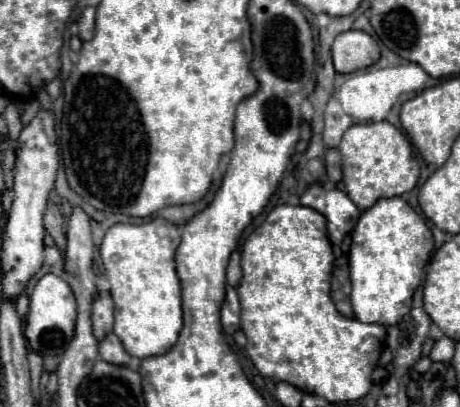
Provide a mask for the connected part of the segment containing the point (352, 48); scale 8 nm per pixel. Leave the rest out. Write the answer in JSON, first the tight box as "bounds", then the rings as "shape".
{"bounds":[332,30,380,74],"shape":[[[348,30],[336,36],[332,44],[332,58],[336,72],[348,74],[378,62],[380,48],[370,34],[362,30]]]}

